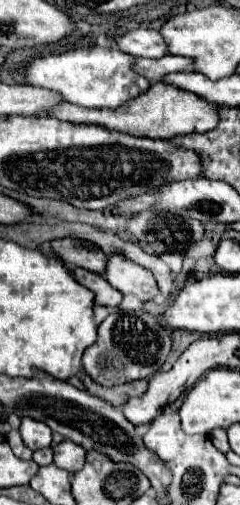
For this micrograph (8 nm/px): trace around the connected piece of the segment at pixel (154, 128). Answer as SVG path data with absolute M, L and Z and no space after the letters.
M152 82L146 92L142 92L134 100L128 100L126 104L118 106L116 110L110 110L110 108L90 108L88 110L88 108L76 108L74 104L60 102L46 116L58 118L58 120L64 120L70 124L94 124L94 126L102 126L106 130L152 138L152 140L170 140L174 136L206 132L206 130L214 128L214 124L218 124L218 116L214 116L214 108L218 108L218 106L208 104L206 100L192 96L190 92L170 88L162 82Z

